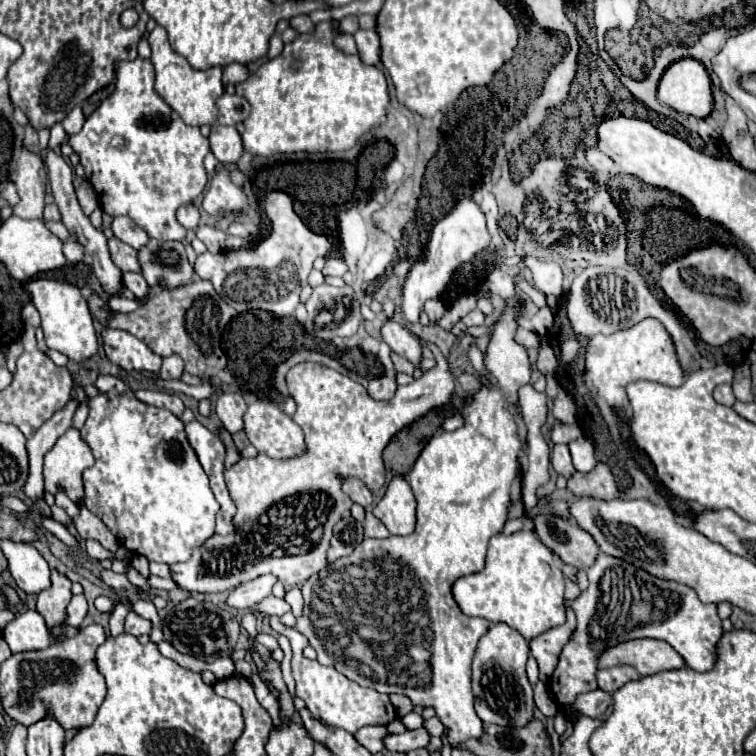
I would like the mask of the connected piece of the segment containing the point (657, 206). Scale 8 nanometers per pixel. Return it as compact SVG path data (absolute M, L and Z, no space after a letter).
M630 174L614 176L606 186L622 218L628 220L628 254L644 270L650 286L652 282L656 284L660 280L660 272L666 264L686 256L688 252L712 244L720 244L720 246L734 244L734 236L726 228L710 220L700 222L696 212L692 212L692 204L680 200L678 194L672 194L656 186L648 186Z

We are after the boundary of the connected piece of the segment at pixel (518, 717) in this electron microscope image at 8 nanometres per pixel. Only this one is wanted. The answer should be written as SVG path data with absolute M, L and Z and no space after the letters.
M492 624L488 632L480 638L472 662L472 690L474 708L484 724L524 728L532 722L534 696L532 686L526 678L528 654L530 654L528 642L522 638L520 632L516 632L508 624Z

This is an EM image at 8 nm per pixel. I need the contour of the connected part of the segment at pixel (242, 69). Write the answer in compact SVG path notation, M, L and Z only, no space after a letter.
M228 64L226 68L224 68L224 78L222 78L222 82L224 84L238 84L238 82L244 82L248 78L248 66L244 66L244 64Z

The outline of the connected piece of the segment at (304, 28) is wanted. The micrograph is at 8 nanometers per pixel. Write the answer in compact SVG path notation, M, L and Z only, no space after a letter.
M300 14L300 16L290 18L290 26L292 26L298 34L302 34L302 32L312 32L312 30L314 30L314 24L312 24L312 20L310 20L306 14Z

